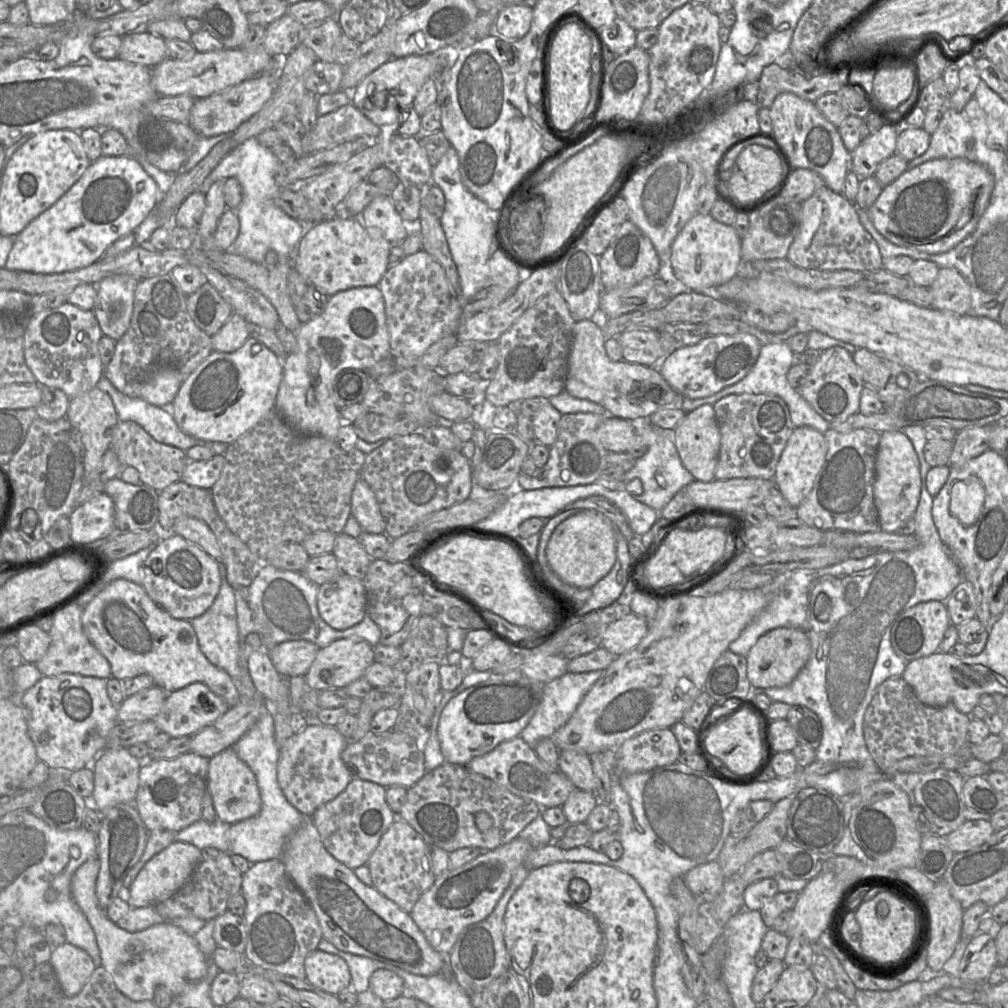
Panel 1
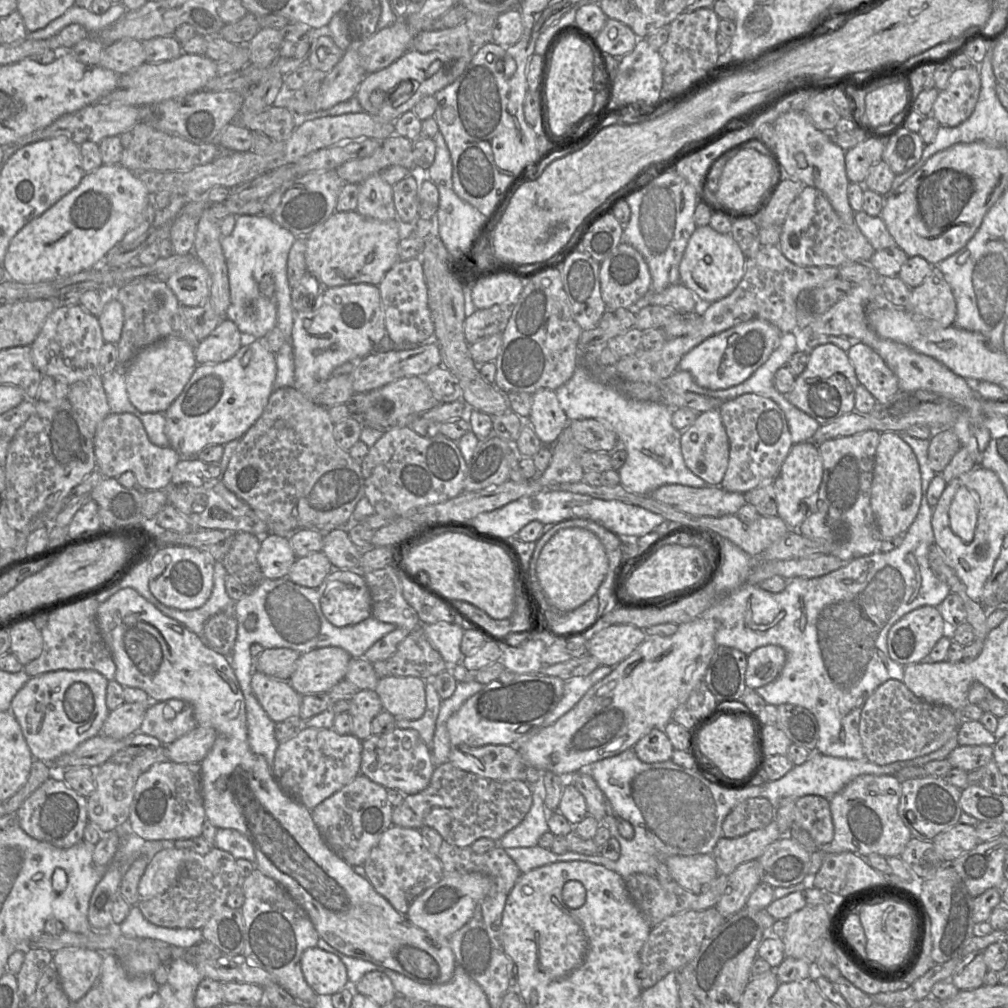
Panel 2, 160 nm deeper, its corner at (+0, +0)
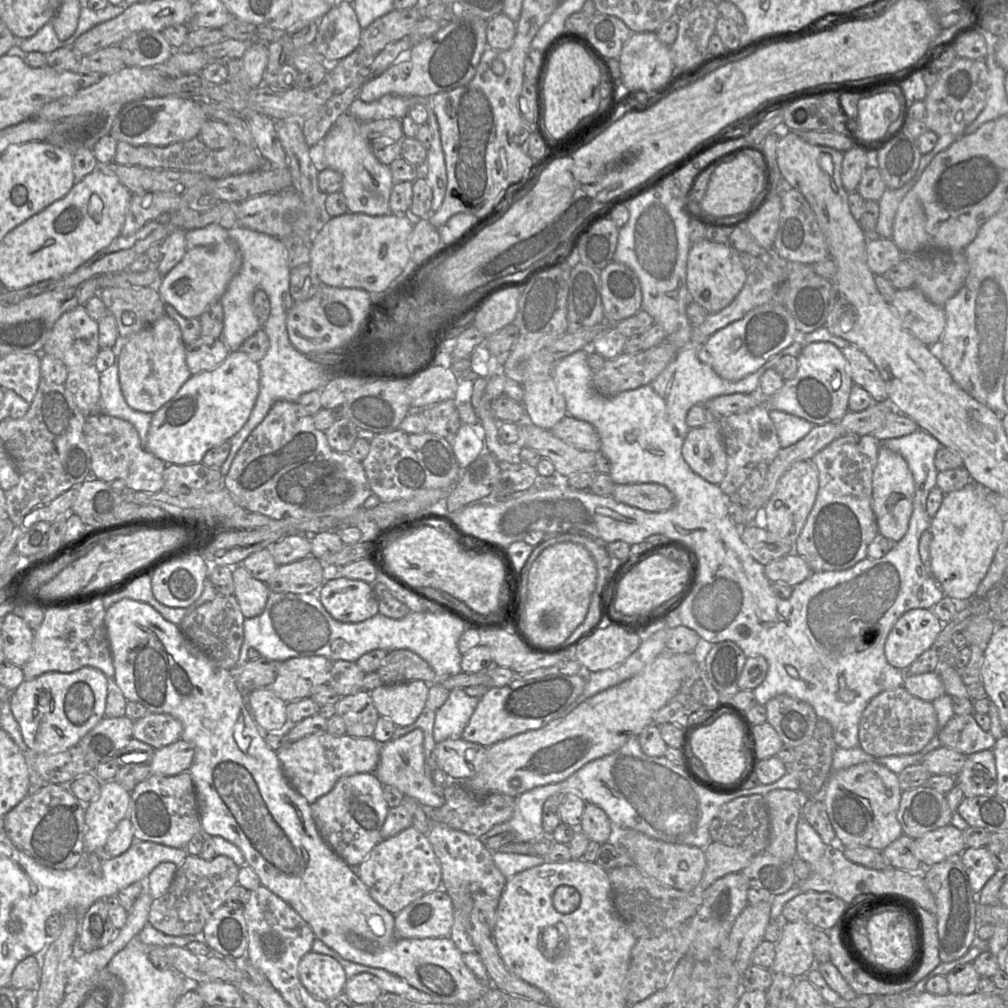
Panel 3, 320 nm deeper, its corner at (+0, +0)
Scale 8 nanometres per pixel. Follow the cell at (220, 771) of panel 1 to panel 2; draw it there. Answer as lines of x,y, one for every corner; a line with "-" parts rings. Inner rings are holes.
133,588
121,589
106,601
100,603
96,614
96,621
101,636
109,648
115,662
115,680
119,684
122,686
135,687
144,690
149,695
152,702
165,701
169,699
179,699
188,702
193,707
197,724
215,729
217,732
217,738
214,745
200,763
202,797
206,818
215,827
237,830
250,841
256,855
255,867
265,876
279,883
293,898
293,900
295,900
304,909
319,937
327,942
327,944
329,944
331,947
346,956
362,959
375,965
383,966
416,982
423,984
443,984
448,982
452,978
456,966
455,957
450,946
449,939
435,939
426,931
413,925
407,919
406,915
395,910
384,897
375,891
366,877
363,878
356,874
353,867
344,861
339,855
337,855
324,841
319,829
312,819
311,810
309,810
298,800
285,793
274,779
272,769
269,767
266,759
263,756
255,754
251,751
248,743
245,700
238,680
231,667
230,659
211,649
199,636
189,630
184,624
164,615

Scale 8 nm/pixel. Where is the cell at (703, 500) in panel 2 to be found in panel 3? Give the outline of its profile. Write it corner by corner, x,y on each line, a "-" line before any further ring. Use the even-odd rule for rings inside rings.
657,483
615,484
611,496
618,502
649,512
666,511
675,502
673,494

